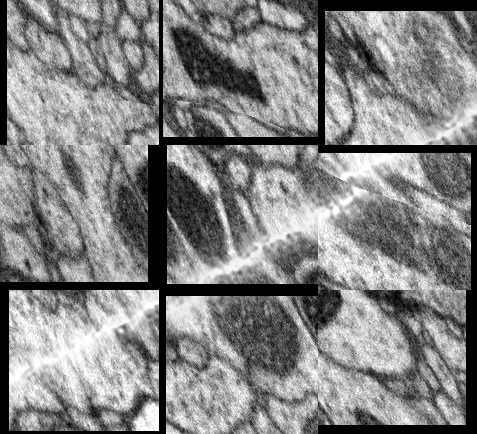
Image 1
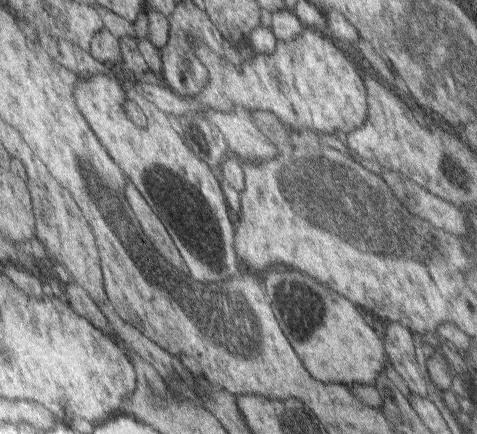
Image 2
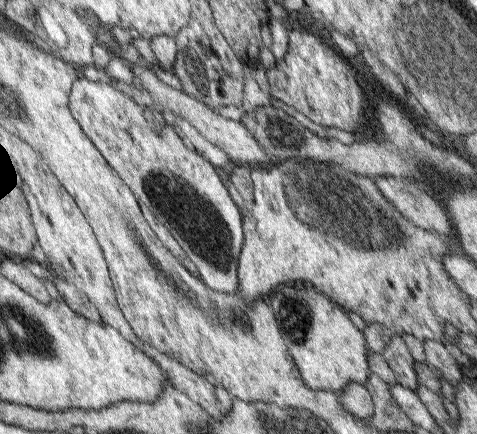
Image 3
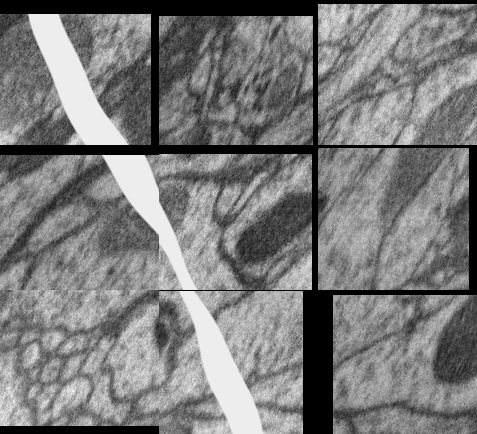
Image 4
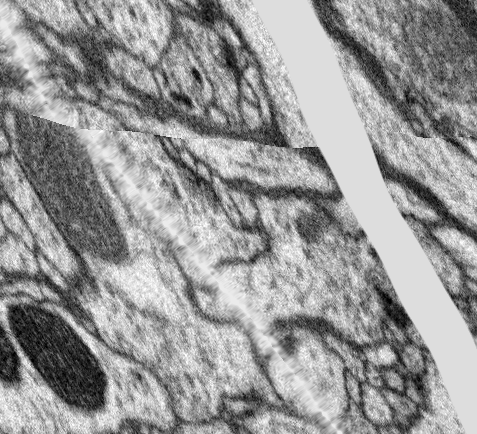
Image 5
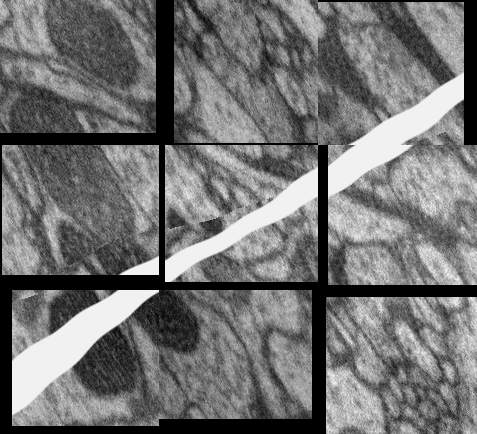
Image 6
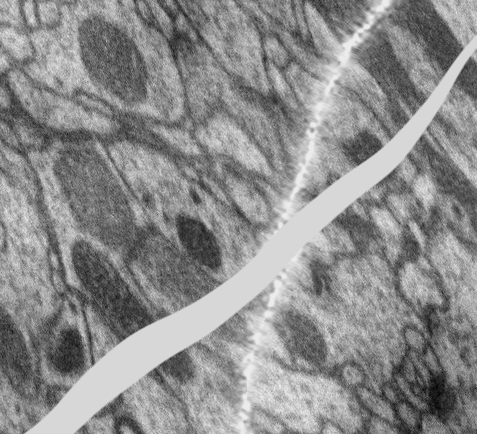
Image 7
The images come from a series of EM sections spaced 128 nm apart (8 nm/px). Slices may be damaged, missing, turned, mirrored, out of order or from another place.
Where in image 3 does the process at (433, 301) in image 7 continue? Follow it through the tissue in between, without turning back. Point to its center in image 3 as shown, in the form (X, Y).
(465, 273)

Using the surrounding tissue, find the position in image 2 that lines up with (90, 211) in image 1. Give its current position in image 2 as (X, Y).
(96, 211)

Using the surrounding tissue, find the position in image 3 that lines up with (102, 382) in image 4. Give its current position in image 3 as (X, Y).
(360, 385)

